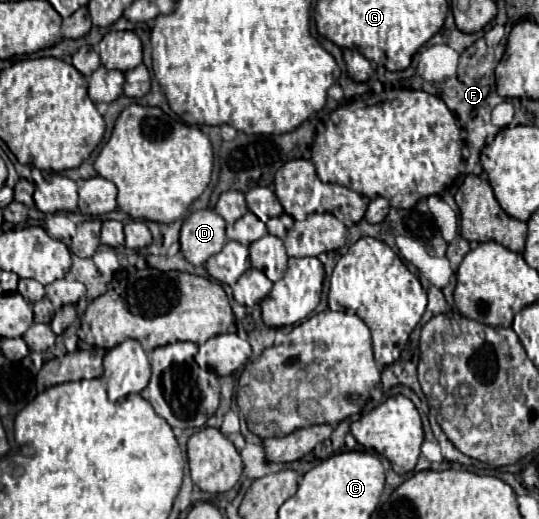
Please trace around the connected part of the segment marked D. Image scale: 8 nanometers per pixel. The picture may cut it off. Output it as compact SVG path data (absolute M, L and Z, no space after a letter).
M211 208L193 212L181 226L181 252L191 264L205 264L225 244L225 220Z

